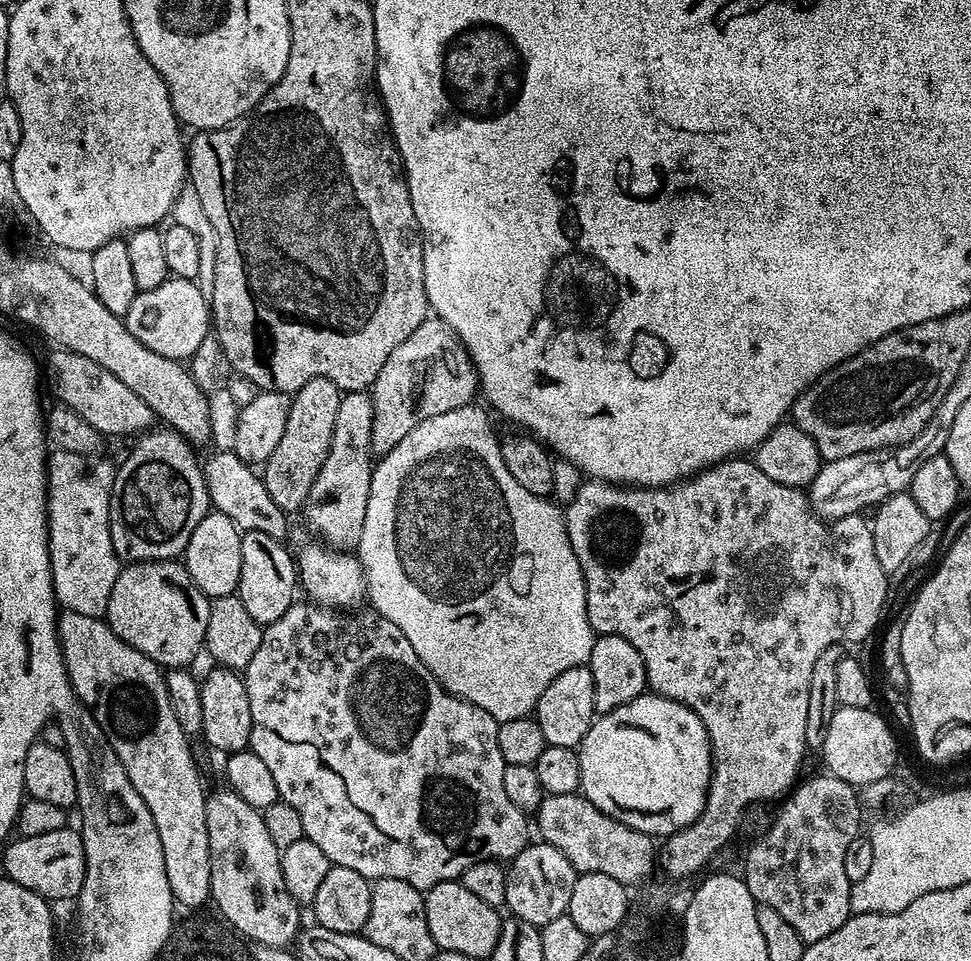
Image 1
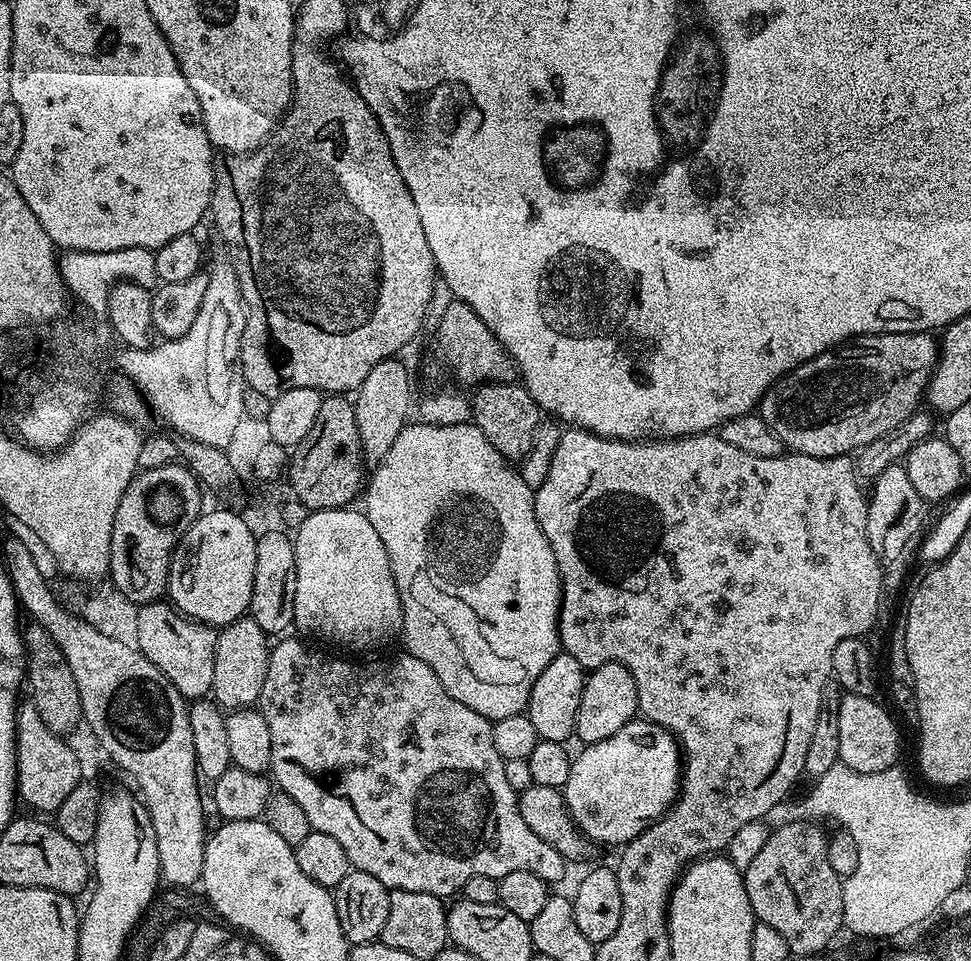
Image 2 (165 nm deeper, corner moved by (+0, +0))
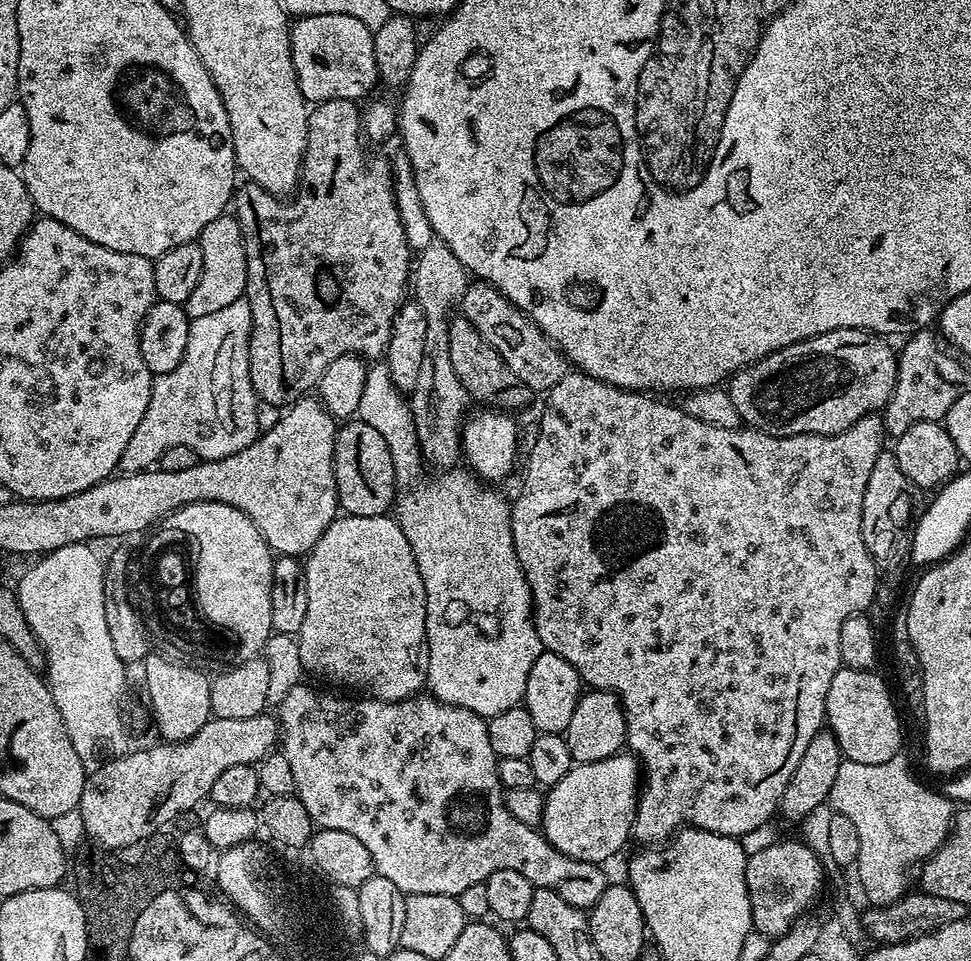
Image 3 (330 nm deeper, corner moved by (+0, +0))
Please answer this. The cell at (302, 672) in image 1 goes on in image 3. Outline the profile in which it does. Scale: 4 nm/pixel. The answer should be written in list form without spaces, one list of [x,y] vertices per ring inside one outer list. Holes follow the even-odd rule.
[[[299,682],[289,690],[278,704],[278,728],[282,733],[282,755],[286,762],[290,762],[290,774],[294,774],[296,783],[295,795],[299,796],[302,806],[310,814],[313,825],[330,830],[342,830],[346,834],[354,834],[370,850],[370,858],[376,867],[375,875],[390,878],[394,886],[405,894],[446,894],[458,897],[466,886],[482,884],[494,874],[494,870],[518,870],[522,878],[532,883],[533,888],[554,890],[558,898],[570,902],[570,906],[592,908],[598,898],[602,898],[602,890],[606,890],[610,883],[609,877],[604,877],[604,868],[599,864],[582,862],[562,854],[544,837],[543,831],[526,826],[526,822],[518,822],[514,814],[504,805],[505,789],[500,786],[494,754],[494,746],[490,746],[488,720],[474,714],[465,708],[443,704],[431,694],[417,694],[407,696],[404,700],[373,700],[364,698],[359,704],[356,700],[347,700],[344,696],[331,696],[328,692],[319,692],[316,688],[307,688],[304,682]]]

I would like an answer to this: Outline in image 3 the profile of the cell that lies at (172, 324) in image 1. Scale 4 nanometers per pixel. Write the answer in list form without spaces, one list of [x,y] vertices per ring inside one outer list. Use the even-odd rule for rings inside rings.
[[[225,214],[210,222],[210,226],[202,230],[198,243],[202,250],[202,278],[198,278],[194,294],[190,294],[184,303],[184,313],[189,321],[202,318],[205,314],[214,314],[218,310],[226,310],[230,302],[241,299],[248,291],[246,246],[235,215]]]

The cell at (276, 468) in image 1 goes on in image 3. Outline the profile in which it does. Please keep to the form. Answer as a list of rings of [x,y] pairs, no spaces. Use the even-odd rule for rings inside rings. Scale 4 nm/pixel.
[[[352,418],[337,427],[334,442],[334,474],[340,508],[347,515],[382,516],[393,507],[397,493],[394,458],[390,458],[390,446],[386,446],[386,438],[382,438],[382,434],[374,430],[374,426],[362,422],[359,418]]]

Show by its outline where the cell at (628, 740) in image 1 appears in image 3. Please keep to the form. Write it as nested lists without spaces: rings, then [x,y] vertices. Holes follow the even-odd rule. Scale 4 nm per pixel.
[[[617,754],[610,758],[602,758],[602,762],[590,762],[589,764],[576,764],[566,774],[566,778],[562,778],[562,782],[551,785],[547,789],[544,798],[544,823],[542,825],[542,831],[544,837],[546,837],[552,845],[562,854],[566,854],[570,858],[575,860],[581,860],[582,862],[590,862],[591,864],[603,865],[604,860],[608,860],[624,843],[629,843],[632,835],[632,823],[636,820],[636,802],[638,799],[638,793],[642,788],[642,769],[635,756],[631,754]]]

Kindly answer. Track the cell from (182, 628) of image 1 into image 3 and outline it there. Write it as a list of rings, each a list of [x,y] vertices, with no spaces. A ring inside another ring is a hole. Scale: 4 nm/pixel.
[[[150,654],[142,662],[144,668],[144,688],[148,691],[148,700],[152,703],[152,716],[156,719],[156,728],[168,742],[183,742],[198,734],[202,726],[212,716],[210,690],[212,681],[199,672],[199,667],[179,664],[176,660],[167,660],[164,656]]]

